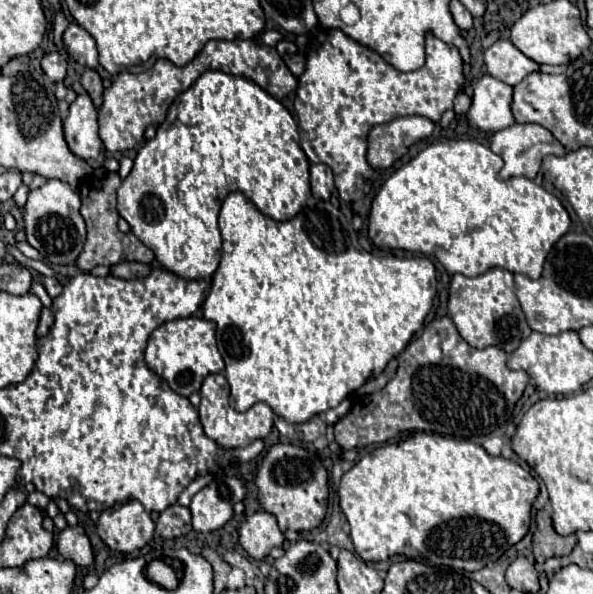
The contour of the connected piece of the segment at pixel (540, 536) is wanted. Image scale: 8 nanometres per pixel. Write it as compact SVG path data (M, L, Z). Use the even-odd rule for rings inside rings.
M540 510L536 514L536 532L533 534L532 546L536 562L540 563L550 556L569 555L577 543L576 534L560 536L552 528L550 514L546 510Z

